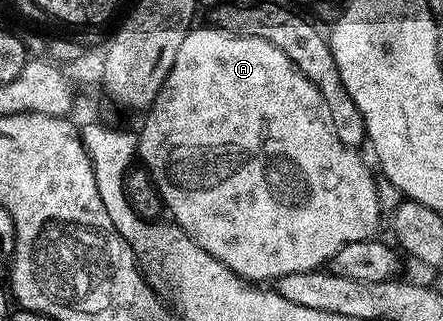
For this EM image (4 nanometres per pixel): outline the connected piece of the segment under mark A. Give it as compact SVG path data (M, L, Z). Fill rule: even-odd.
M214 25L199 26L192 26L185 41L181 41L181 49L177 49L173 69L169 69L157 97L147 108L147 120L144 121L143 128L138 128L137 131L138 158L141 163L143 159L152 181L159 186L159 195L163 198L164 205L171 210L170 218L175 226L180 227L193 241L197 241L197 245L201 245L205 253L217 257L219 263L224 263L229 269L233 269L235 275L248 281L277 281L280 276L288 273L322 268L335 256L337 249L353 241L372 238L376 234L375 226L379 223L379 215L381 216L380 184L375 183L366 161L359 156L360 152L354 147L346 147L337 137L331 120L331 107L317 85L313 85L313 81L309 81L309 77L305 77L301 69L297 69L297 65L293 65L293 61L289 61L289 57L285 57L281 49L277 49L277 45L256 35L224 31Z

